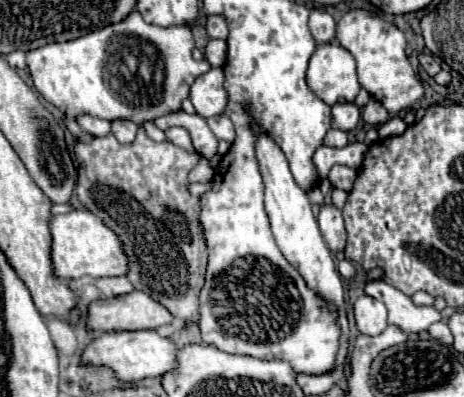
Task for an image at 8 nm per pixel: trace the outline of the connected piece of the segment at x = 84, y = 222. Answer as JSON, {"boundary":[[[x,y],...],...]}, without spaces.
{"boundary":[[[72,210],[70,214],[52,216],[50,220],[52,230],[52,264],[56,270],[56,276],[62,280],[74,280],[80,276],[124,276],[128,268],[126,252],[122,252],[122,242],[106,224],[102,224],[102,218],[94,216],[86,210]]]}

